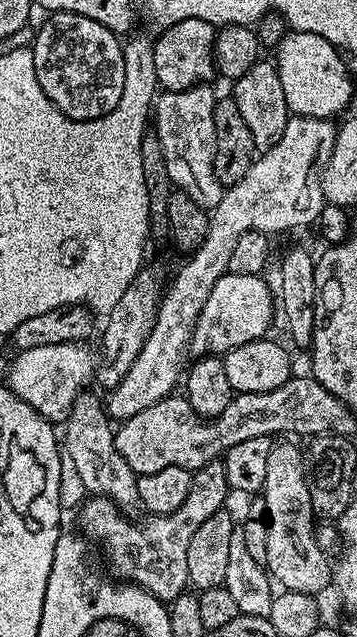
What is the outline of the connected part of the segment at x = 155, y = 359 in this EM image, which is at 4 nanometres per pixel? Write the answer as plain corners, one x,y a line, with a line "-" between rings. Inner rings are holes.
292,115
285,126
285,134
281,134
281,142
256,155
245,178
230,185
221,202
210,209
208,232
199,247
184,259
187,261
180,266
179,273
170,277
159,302
155,325
149,338
145,338
145,346
141,346
141,354
137,354
133,366
129,366
119,385
106,393
105,409
112,421
133,418
133,414
141,414
141,410
153,406
153,402
161,402
176,391
175,383
178,380
180,383
185,368
183,352
185,356
195,323
205,306
205,298
209,298
213,286
217,286
217,278
228,272
229,254
233,254
233,245
241,234
287,232
290,228
303,228
318,221
325,201
317,165
329,158
335,145
336,131
334,119

